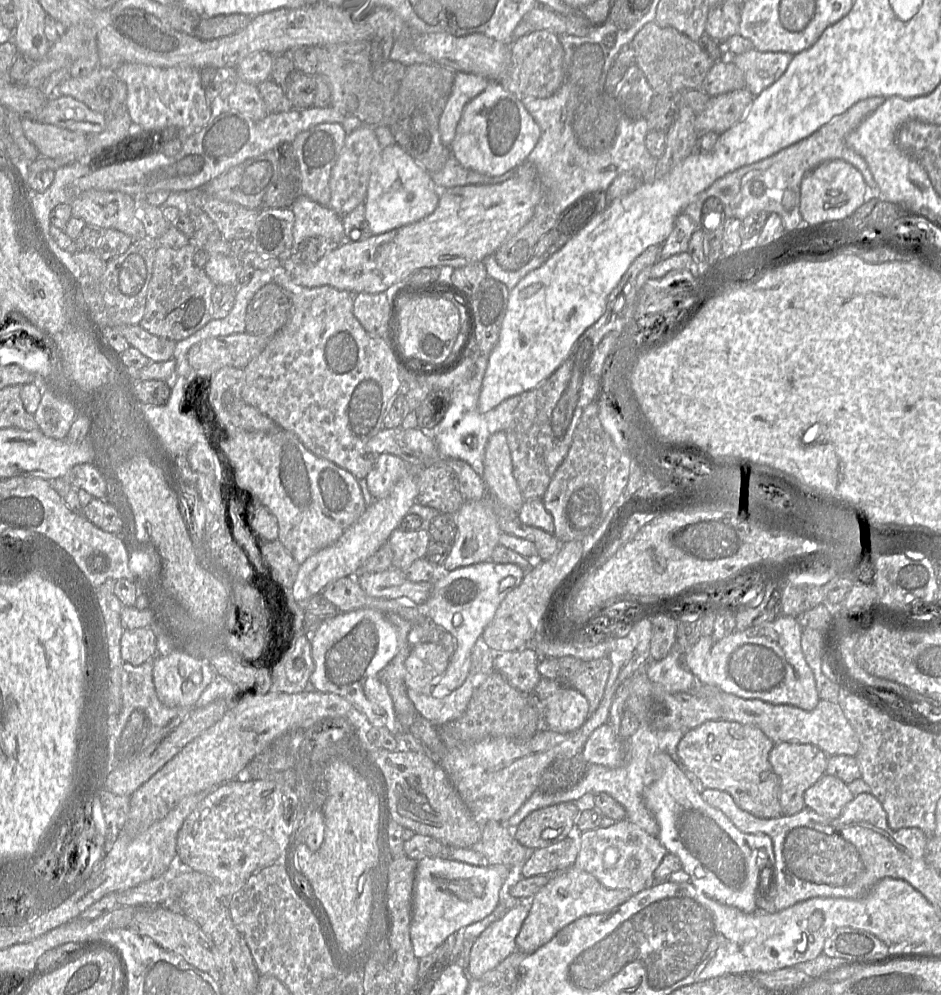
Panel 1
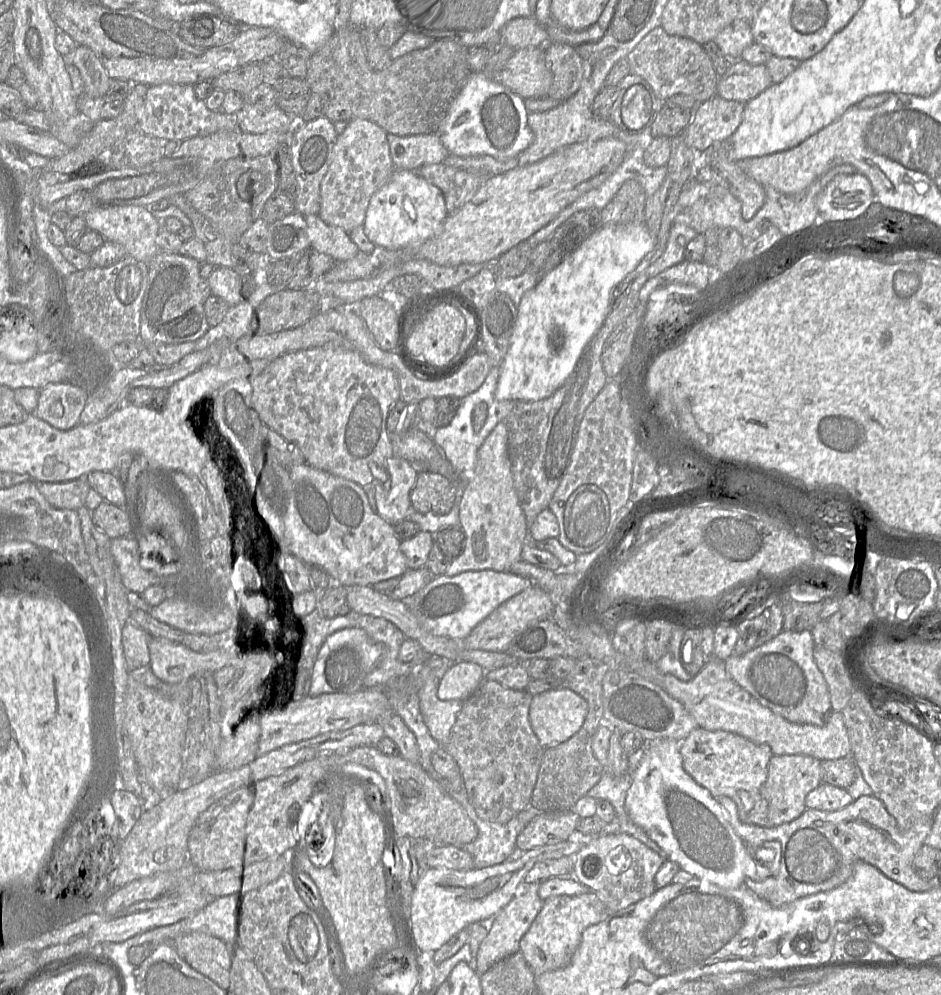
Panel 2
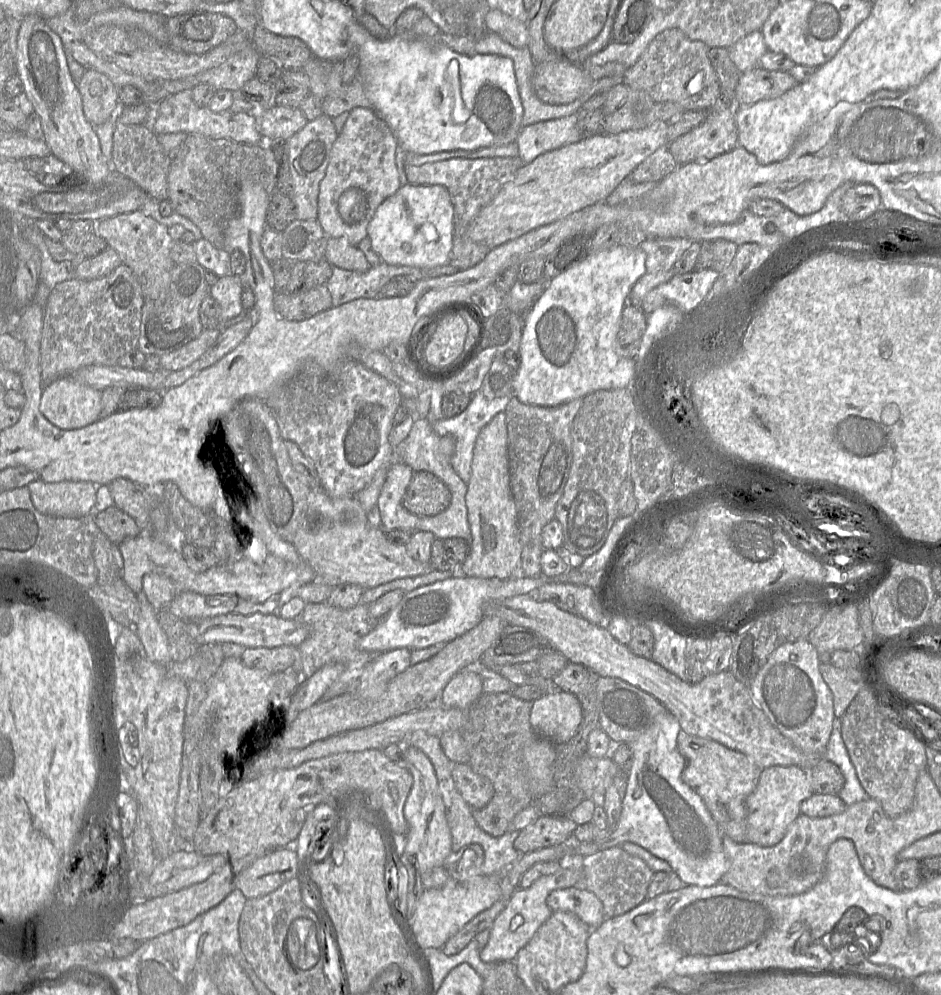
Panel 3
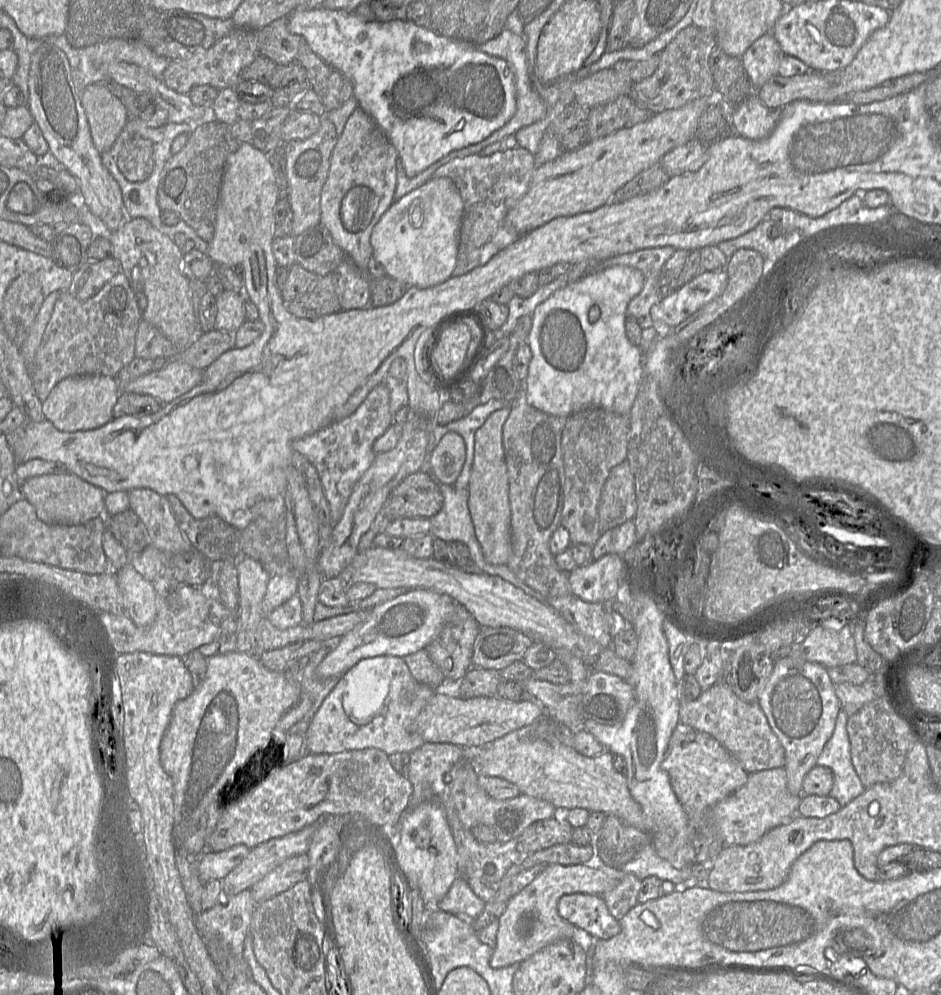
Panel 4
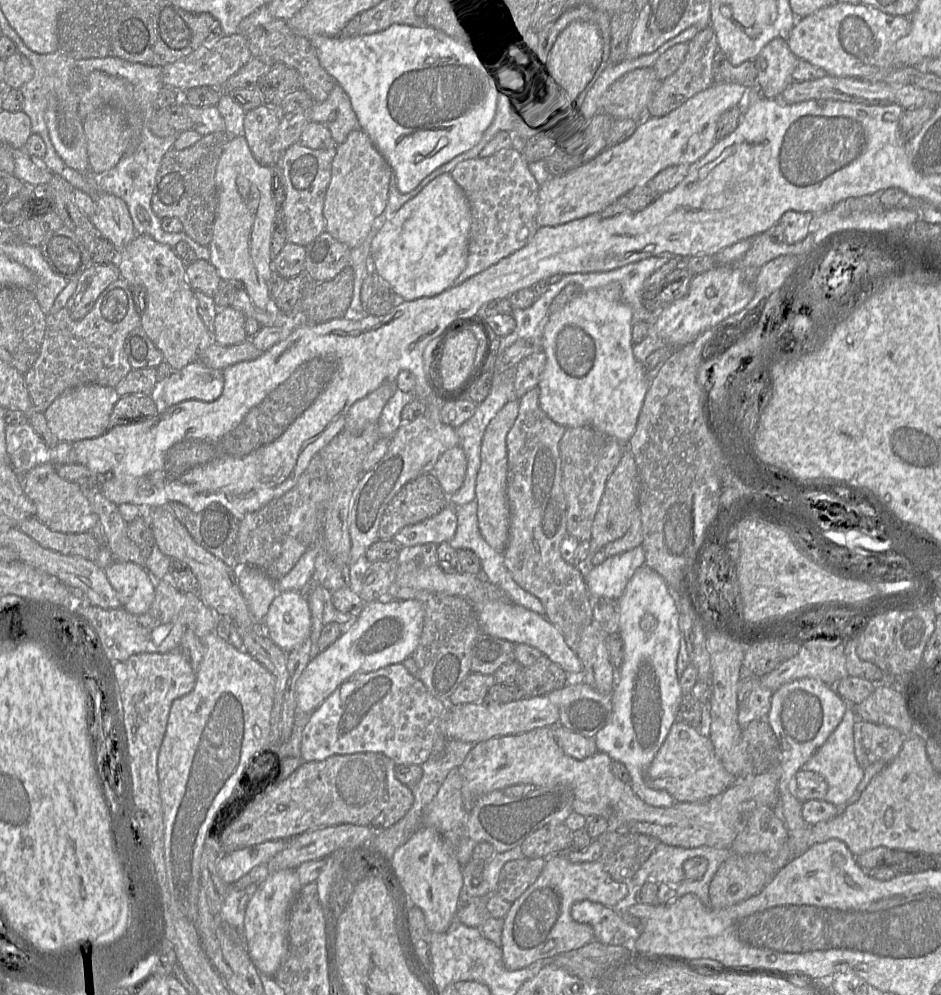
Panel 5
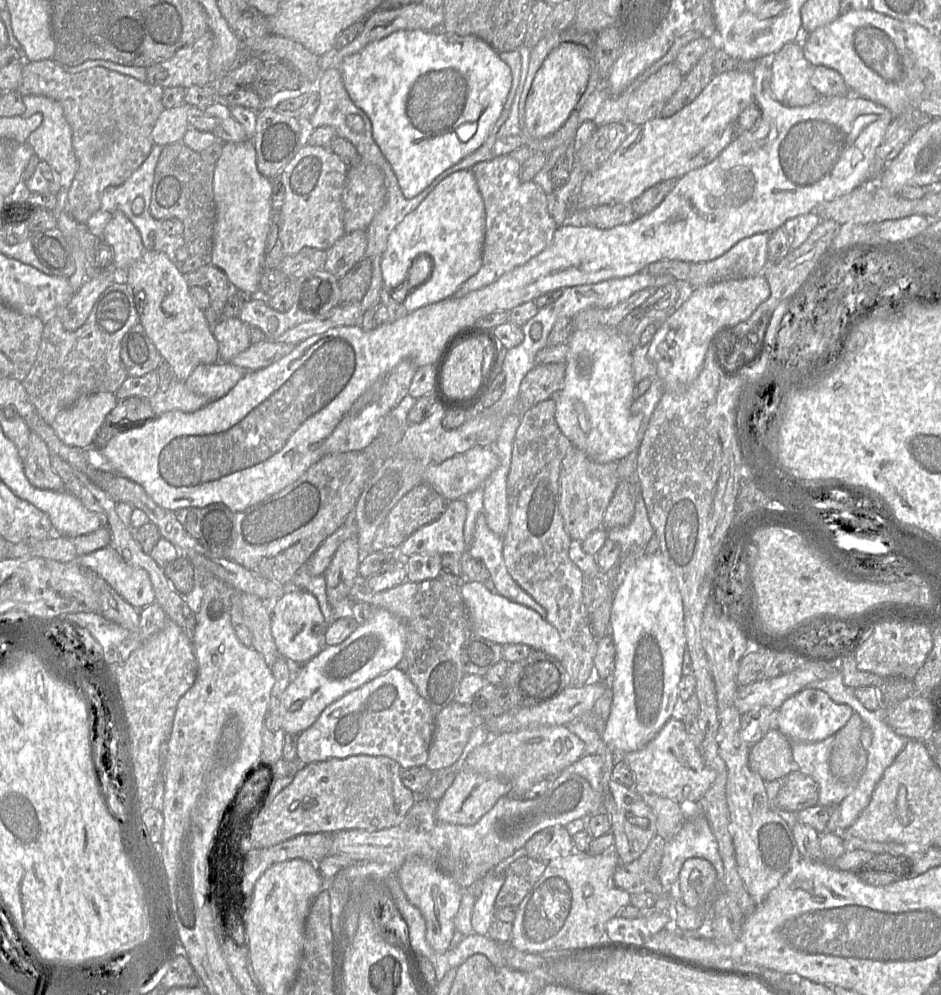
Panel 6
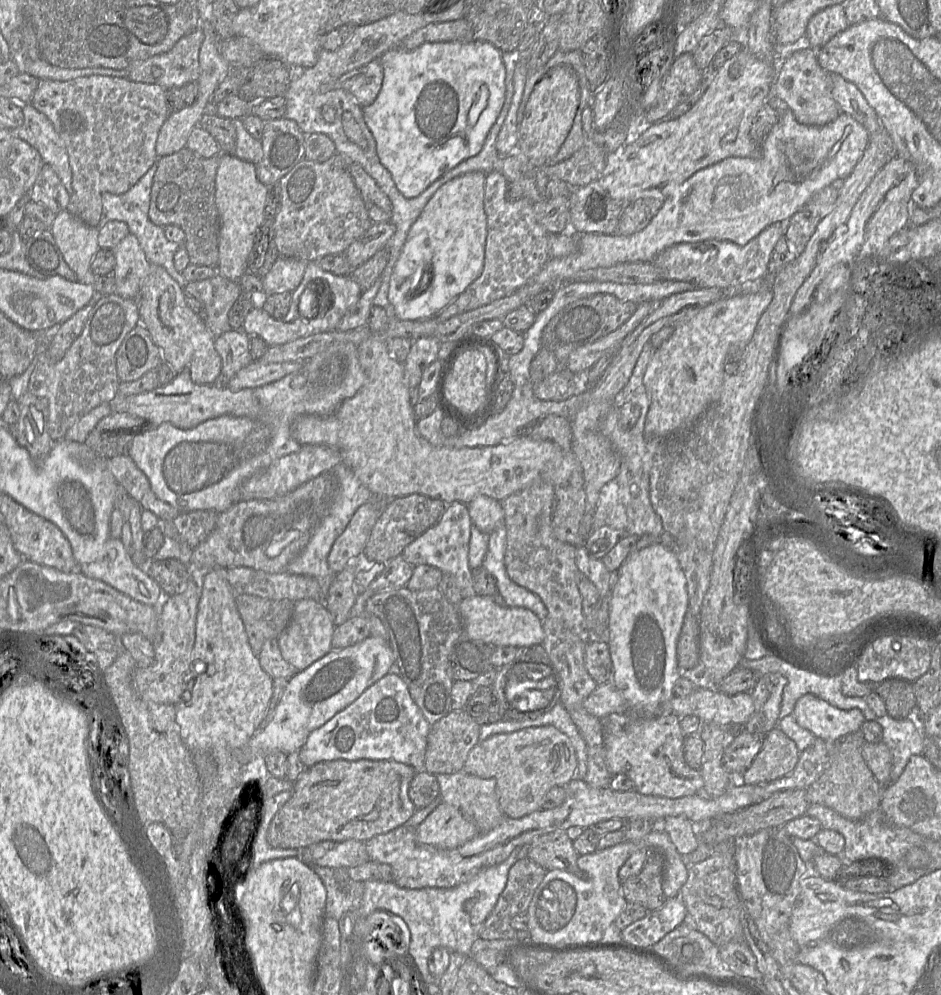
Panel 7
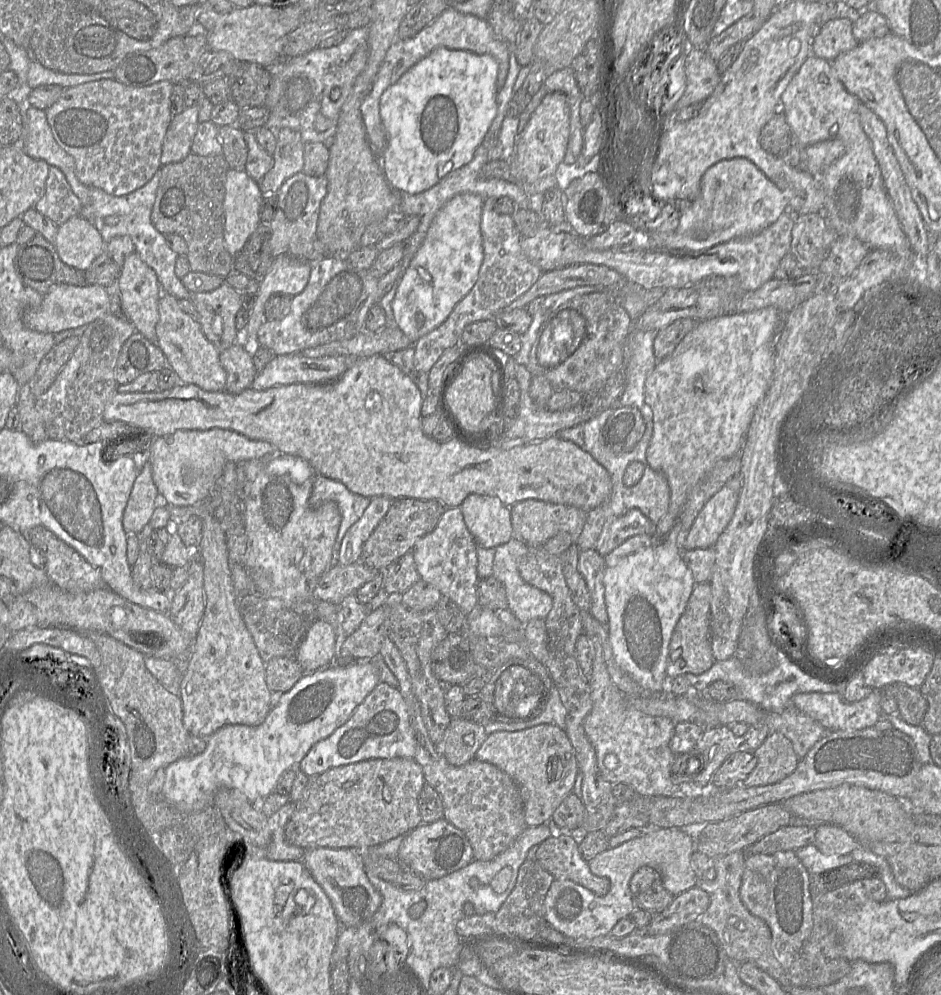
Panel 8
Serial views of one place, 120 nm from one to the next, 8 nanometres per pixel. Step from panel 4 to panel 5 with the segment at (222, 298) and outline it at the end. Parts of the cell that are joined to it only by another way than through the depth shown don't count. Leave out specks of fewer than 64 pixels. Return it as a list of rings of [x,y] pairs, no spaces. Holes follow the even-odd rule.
[[[232,306],[220,308],[214,320],[214,341],[222,346],[240,344],[248,339],[246,316]]]

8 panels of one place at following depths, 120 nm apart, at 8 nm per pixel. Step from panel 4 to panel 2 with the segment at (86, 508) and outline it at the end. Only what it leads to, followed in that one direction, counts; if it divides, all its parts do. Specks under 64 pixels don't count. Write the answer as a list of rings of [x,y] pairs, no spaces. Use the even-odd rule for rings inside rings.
[[[85,477],[65,482],[35,482],[44,498],[58,509],[77,510],[84,506],[90,489]]]

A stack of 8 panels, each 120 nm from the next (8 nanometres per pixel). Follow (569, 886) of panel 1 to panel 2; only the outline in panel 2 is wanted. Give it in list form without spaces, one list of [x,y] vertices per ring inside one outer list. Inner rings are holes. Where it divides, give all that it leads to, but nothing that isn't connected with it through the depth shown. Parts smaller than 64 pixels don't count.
[[[592,891],[575,896],[551,896],[543,901],[540,912],[521,938],[519,949],[535,975],[566,967],[581,943],[583,931],[607,915],[606,906]]]

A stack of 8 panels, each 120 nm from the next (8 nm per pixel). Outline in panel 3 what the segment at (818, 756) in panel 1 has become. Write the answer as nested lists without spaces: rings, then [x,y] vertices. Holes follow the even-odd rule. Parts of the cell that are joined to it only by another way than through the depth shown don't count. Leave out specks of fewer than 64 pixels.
[[[771,766],[762,770],[754,791],[747,797],[745,842],[762,847],[776,845],[800,813],[801,802],[813,795],[808,769],[801,766]]]

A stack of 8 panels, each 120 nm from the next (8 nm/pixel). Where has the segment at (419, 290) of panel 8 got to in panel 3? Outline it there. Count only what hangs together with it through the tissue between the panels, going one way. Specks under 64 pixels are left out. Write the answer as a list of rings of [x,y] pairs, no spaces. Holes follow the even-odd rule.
[[[408,183],[380,204],[368,225],[367,233],[382,262],[434,268],[450,263],[454,243],[453,215],[451,197],[444,186]]]

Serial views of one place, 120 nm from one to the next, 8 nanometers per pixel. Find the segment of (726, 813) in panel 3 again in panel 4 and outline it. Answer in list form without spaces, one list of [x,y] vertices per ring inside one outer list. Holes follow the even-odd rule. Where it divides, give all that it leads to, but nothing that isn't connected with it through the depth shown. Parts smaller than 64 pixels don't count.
[[[680,722],[670,737],[661,768],[668,773],[673,791],[687,813],[692,827],[696,829],[696,863],[711,864],[725,844],[710,822],[708,812],[717,802],[742,787],[749,774],[717,740]]]

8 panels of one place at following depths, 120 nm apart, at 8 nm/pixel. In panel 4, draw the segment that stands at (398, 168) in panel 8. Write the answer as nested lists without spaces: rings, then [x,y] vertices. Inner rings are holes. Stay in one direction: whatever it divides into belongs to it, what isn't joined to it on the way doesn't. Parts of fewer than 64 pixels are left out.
[[[322,6],[313,9],[301,9],[296,7],[287,16],[287,27],[291,33],[303,37],[317,56],[341,72],[344,78],[352,82],[354,98],[357,100],[359,107],[361,107],[385,133],[389,141],[395,147],[398,157],[402,161],[406,175],[410,178],[417,176],[450,152],[486,139],[496,130],[504,126],[516,112],[515,74],[511,65],[506,60],[490,56],[479,50],[478,46],[440,35],[432,29],[417,25],[414,21],[405,19],[390,22],[380,22],[377,20],[369,22],[361,20],[354,12],[330,10]]]

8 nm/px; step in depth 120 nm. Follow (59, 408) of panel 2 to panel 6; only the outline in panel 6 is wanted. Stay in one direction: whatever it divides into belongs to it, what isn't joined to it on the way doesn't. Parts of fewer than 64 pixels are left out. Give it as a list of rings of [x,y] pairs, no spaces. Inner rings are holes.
[[[112,392],[85,395],[61,411],[50,426],[58,438],[69,447],[93,447],[99,428],[117,402],[118,399]]]

